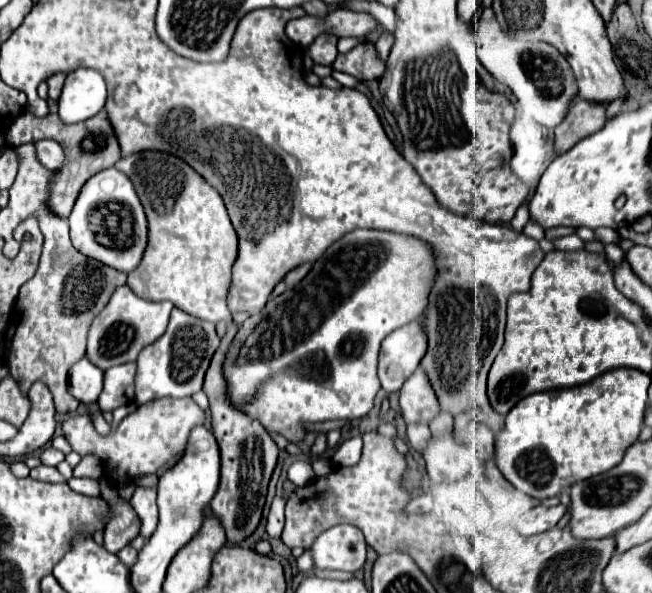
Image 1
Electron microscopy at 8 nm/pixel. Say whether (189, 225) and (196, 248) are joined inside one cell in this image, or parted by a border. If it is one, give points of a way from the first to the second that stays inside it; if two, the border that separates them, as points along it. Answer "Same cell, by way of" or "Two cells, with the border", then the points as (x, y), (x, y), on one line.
Same cell, by way of (194, 237)

